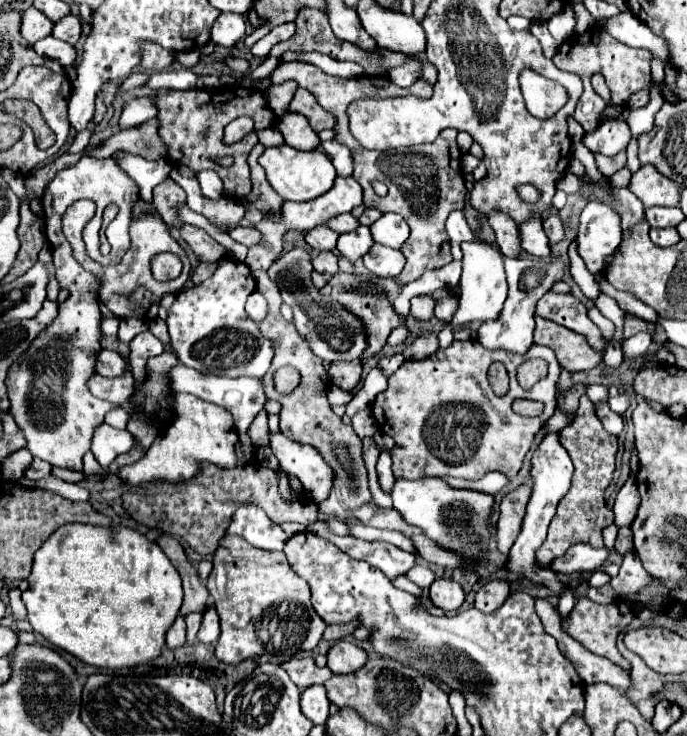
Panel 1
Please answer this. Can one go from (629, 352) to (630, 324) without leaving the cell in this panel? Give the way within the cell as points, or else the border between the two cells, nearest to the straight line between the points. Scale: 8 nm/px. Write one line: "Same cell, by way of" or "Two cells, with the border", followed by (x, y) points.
Two cells, with the border (624, 340), (627, 340), (628, 338), (631, 338), (632, 336), (640, 332), (647, 332), (652, 336)

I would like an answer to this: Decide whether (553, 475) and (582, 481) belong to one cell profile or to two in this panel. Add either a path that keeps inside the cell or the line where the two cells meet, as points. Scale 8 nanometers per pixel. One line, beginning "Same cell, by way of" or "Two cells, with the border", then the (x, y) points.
Two cells, with the border (554, 516), (559, 501), (569, 490), (574, 473), (574, 462), (572, 462), (568, 449), (563, 445), (563, 442), (560, 442), (560, 437)

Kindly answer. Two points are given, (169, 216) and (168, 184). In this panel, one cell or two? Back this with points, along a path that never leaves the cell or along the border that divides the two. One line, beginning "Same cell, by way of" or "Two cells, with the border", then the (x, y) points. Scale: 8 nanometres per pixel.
Same cell, by way of (160, 202)

